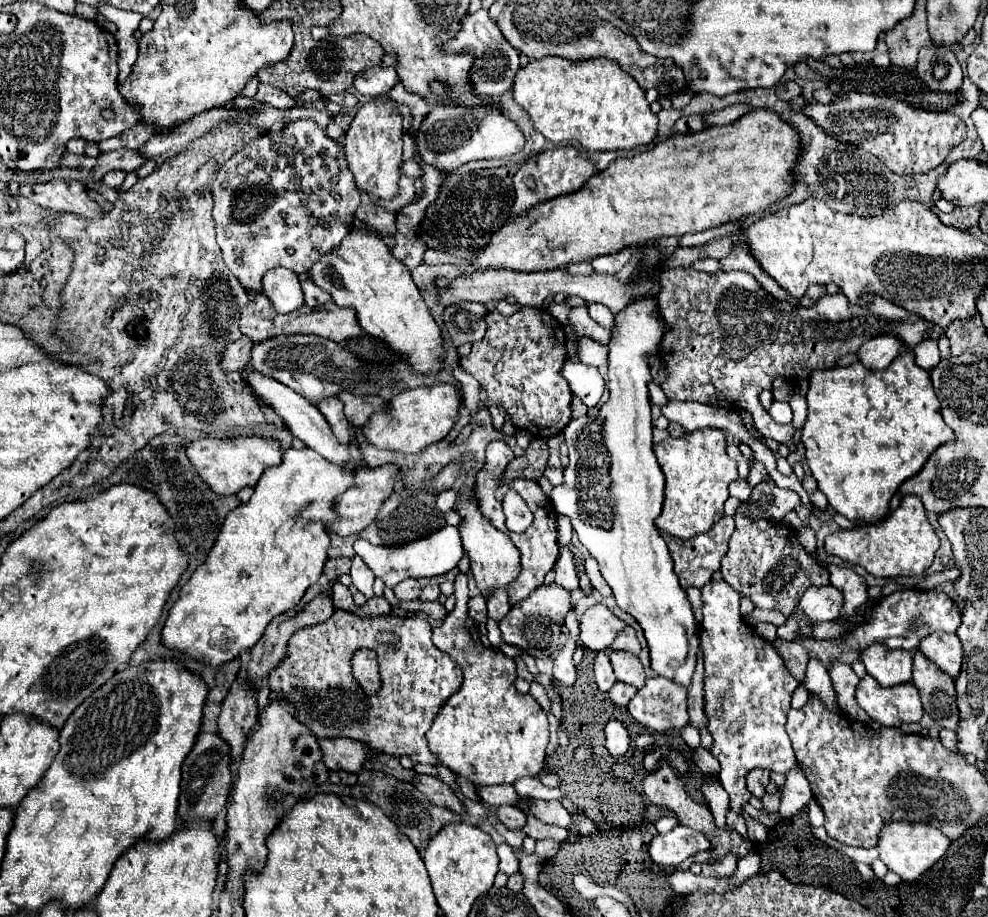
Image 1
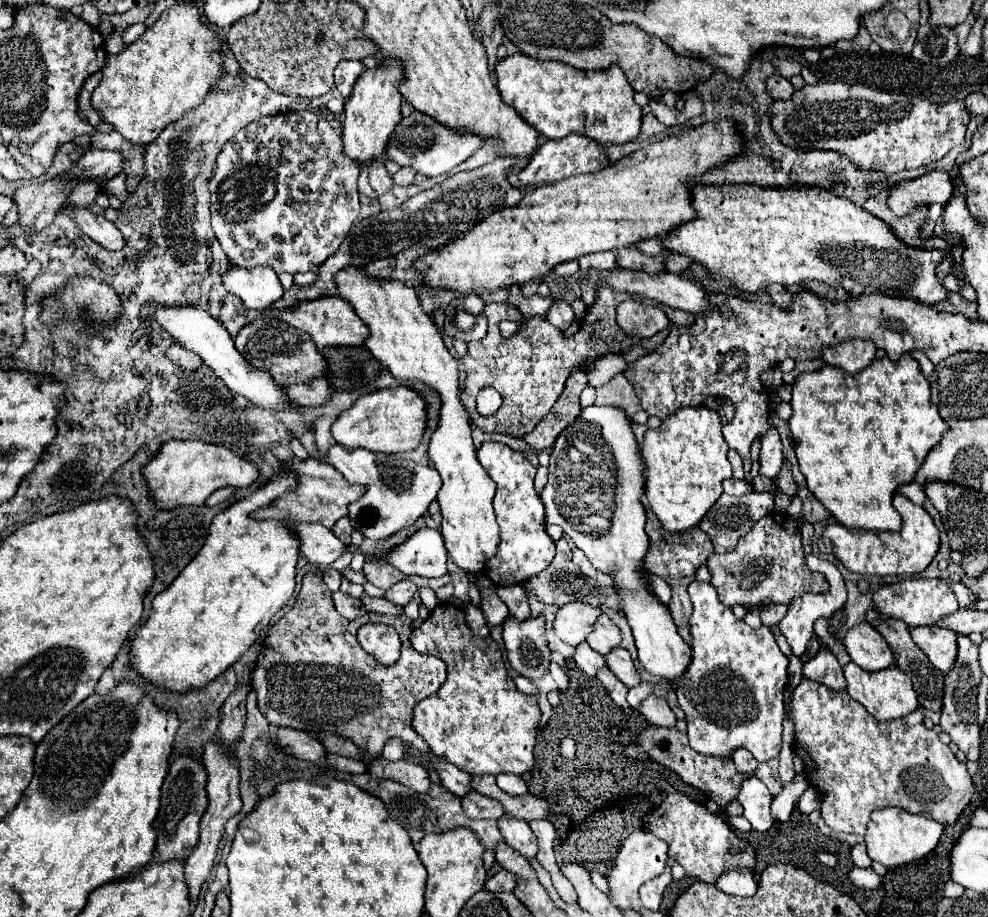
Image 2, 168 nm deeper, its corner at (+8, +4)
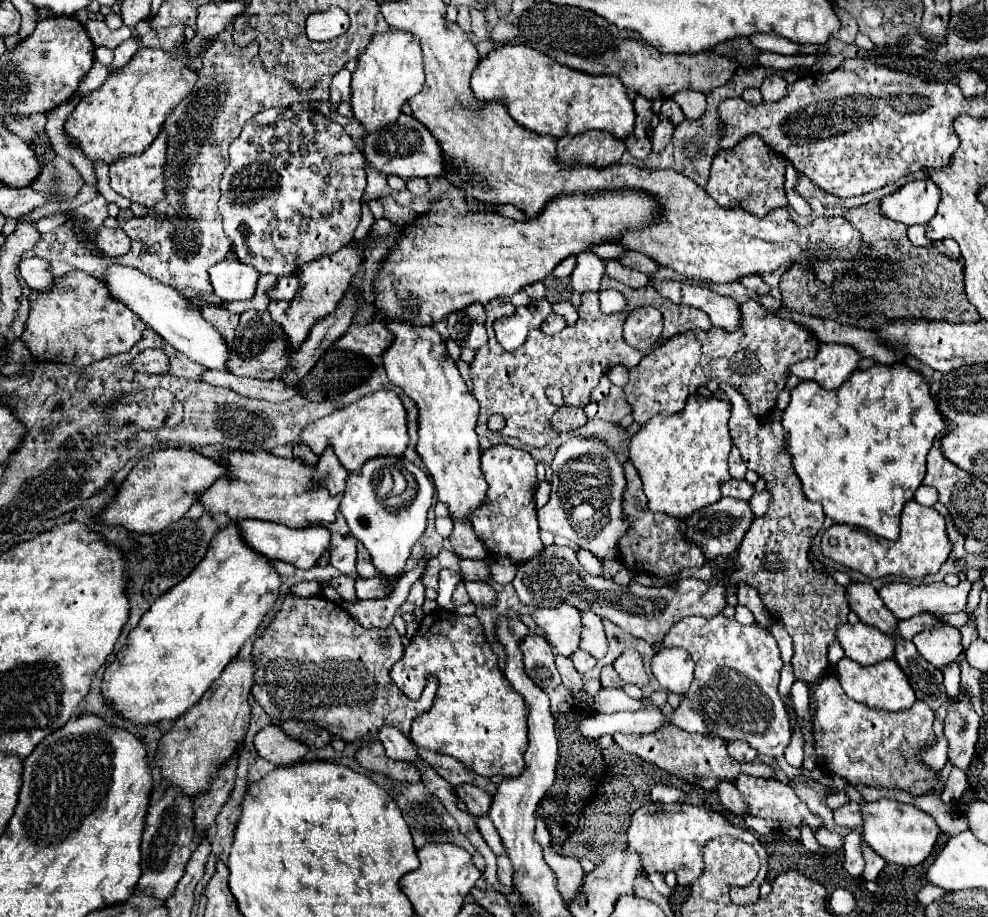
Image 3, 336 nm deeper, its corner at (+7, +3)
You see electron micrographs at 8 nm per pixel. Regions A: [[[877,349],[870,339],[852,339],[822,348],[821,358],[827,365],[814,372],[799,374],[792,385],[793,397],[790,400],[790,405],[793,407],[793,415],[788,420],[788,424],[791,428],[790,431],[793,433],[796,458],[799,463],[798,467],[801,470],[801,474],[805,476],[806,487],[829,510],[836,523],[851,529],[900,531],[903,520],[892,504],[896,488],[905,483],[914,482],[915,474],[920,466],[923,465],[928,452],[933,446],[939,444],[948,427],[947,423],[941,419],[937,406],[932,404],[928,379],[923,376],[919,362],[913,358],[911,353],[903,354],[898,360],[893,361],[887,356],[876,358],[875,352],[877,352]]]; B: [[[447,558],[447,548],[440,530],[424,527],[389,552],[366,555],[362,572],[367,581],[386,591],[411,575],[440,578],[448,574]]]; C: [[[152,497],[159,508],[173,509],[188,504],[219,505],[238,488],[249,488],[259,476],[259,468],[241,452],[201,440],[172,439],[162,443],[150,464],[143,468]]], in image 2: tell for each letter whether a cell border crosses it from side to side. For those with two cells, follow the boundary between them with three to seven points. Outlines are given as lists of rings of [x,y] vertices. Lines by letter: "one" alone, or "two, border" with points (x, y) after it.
A: two, border (875, 357), (867, 367), (855, 373), (844, 371), (834, 365), (827, 365)
B: two, border (373, 556), (384, 560), (408, 576)
C: two, border (235, 489), (231, 486), (219, 488), (204, 503)

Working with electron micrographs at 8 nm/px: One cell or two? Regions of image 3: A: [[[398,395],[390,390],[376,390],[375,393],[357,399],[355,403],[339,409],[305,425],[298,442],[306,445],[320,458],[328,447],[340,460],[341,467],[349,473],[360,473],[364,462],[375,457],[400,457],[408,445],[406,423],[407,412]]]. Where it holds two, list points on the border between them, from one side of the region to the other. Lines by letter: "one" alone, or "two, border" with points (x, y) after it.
A: one

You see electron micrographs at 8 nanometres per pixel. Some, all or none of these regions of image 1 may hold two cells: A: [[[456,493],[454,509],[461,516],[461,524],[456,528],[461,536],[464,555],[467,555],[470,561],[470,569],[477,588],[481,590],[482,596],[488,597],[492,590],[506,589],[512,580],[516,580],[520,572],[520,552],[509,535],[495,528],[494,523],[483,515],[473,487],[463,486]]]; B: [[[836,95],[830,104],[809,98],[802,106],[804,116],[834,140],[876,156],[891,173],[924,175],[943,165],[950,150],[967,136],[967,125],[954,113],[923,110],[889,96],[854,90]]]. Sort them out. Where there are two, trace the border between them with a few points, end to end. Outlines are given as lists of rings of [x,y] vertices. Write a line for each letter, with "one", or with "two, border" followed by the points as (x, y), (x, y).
A: one
B: one

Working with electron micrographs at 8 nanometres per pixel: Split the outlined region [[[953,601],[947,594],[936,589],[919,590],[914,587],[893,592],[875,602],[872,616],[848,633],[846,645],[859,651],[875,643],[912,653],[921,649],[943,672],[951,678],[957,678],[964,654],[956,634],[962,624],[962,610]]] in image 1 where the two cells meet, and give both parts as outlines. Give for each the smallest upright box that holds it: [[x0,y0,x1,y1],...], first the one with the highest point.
[[846,587,962,653],[918,632,964,678]]

